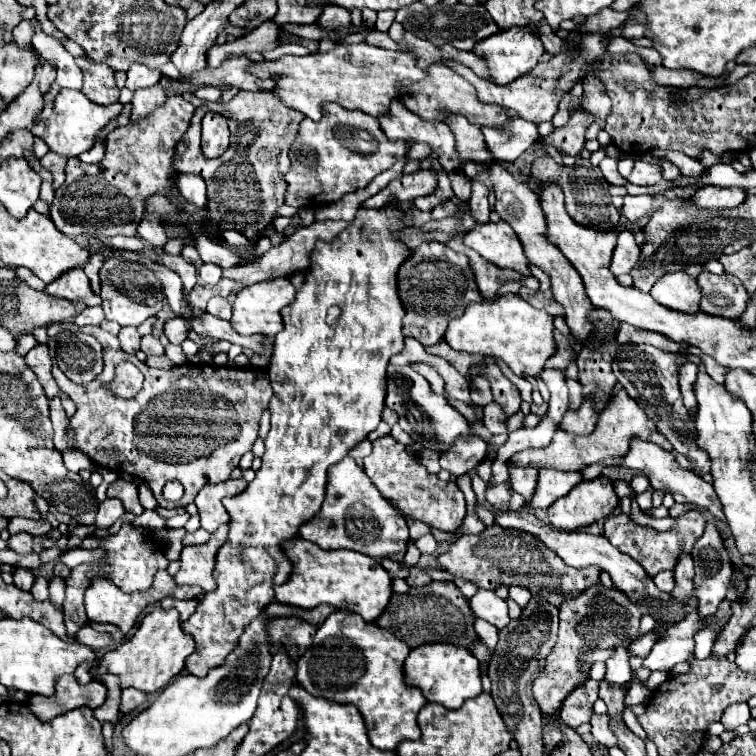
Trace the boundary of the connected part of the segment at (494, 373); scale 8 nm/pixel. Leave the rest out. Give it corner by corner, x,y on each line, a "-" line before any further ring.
487,358
483,368
481,368
481,376
485,376
491,384
491,392
493,392
493,400
503,408
503,412
507,416
519,412
521,406
521,396
519,390
513,382
509,382
503,372
499,370
499,366
495,364
493,358

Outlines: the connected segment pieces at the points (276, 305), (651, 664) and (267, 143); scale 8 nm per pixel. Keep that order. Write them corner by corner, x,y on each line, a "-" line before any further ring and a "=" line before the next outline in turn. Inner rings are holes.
275,278
267,282
259,282
253,286
247,286
239,290
235,302
233,302
233,318
231,326
239,334
263,334
263,336
275,336
277,332
283,330
283,320
281,320
281,308
291,304
295,298
295,288
289,282
289,278
=
693,612
691,616
687,616
687,620
671,626
671,632
667,632
667,636
663,636
663,640
657,640
653,650
649,652
647,658
643,658
643,668
647,670
663,670
663,672
669,672
675,664
679,662
685,662
691,654
693,654
693,636
699,632
701,624
699,624
701,618
693,618
=
239,90
231,102
227,104
217,104
217,102
205,102
195,110
195,116
191,120
191,128
185,132
183,140
177,144
177,154
175,154
175,166
179,172
193,172
201,174
207,182
207,196
209,204
207,210
213,220
223,220
227,226
237,228
237,230
247,230
253,220
273,220
275,210
283,204
283,196
287,190
287,184
283,182
283,174
289,170
289,146
295,140
299,122
305,116
289,106
285,106
277,96
271,96
271,92
243,92
-
207,112
217,112
227,118
229,130
231,130
231,140
229,148
223,156
219,158
205,158
201,150
201,120
-
255,210
261,210
265,216
259,216

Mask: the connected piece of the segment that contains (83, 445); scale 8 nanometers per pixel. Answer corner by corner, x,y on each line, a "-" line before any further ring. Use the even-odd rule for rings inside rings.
84,326
81,330
97,338
107,360
112,360
112,365
104,368
114,368
115,364
123,361
133,362
143,372
145,382
143,390
135,398
123,400
105,386
104,376
111,376
111,372
103,372
102,377
89,384
75,384
59,370
57,364
53,364
53,378
59,390
77,404
75,416
67,418
61,398
55,396
51,400
49,410
55,428
55,446
65,452
73,444
87,454
93,464
121,470
145,480
161,508
187,506
203,486
229,480
231,470
237,468
241,456
249,452
257,440
261,414
273,396
265,370
219,368
209,364
201,364
201,368
181,364
169,370
157,370
139,362
137,356
123,352
117,336
101,330
100,326
-
67,430
73,430
75,436
65,438
-
137,430
163,430
163,436
141,434
-
169,480
179,480
185,486
185,494
179,502
163,498
163,486

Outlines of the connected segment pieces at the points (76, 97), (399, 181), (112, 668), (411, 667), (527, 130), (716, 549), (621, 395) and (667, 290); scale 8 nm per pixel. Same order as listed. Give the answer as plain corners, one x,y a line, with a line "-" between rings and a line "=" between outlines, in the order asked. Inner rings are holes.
63,88
55,100
51,118
45,122
35,122
31,132
43,138
53,152
71,158
71,156
79,156
81,152
91,150
95,144
95,138
99,138
99,130
103,130
115,116
119,116
121,110
123,110
121,102
115,102
111,106
99,106
99,104
89,102
81,92
=
419,170
413,174
403,174
389,182
379,194
371,196
363,202
363,208
383,208
389,198
397,202
411,202
419,196
429,196
437,190
437,172
435,170
=
155,606
153,612
149,612
141,620
141,626
137,628
135,636
131,640
119,644
111,652
107,652
101,658
101,662
97,664
93,674
103,674
103,672
117,674
121,690
137,688
137,690
149,694
149,692
157,692
157,690
165,688
185,668
185,660
189,654
193,654
193,650
195,650
195,642
191,640
189,634
185,634
181,630
179,612
175,608
163,610
163,608
=
425,644
409,652
405,660
405,684
415,686
423,692
427,702
437,702
449,710
457,710
465,700
481,694
481,678
479,678
479,660
463,648
453,644
=
511,118
511,128
499,132
499,128
481,128
487,148
497,162
515,162
533,142
541,138
537,126
531,122
=
707,524
691,554
695,562
693,588
697,598
697,612
701,618
707,618
715,614
719,602
725,598
727,582
733,572
733,564
715,524
=
617,392
615,400
607,404
607,408
601,412
601,420
597,422
597,428
589,436
575,436
571,432
557,430
551,444
547,448
539,450
523,450
517,452
509,464
511,466
533,466
533,468
553,468
561,472
577,472
591,464
603,464
607,468
619,468
621,464
615,464
615,456
623,456
627,452
627,444
631,442
631,436
639,436
641,440
651,440
653,444
659,444
663,450
667,450
667,438
657,430
657,424
641,414
641,408
635,400
631,400
625,392
=
671,272
667,276
661,276
651,288
651,296
659,304
679,312
687,312
687,314
701,312
699,284
695,278
691,278
685,272

